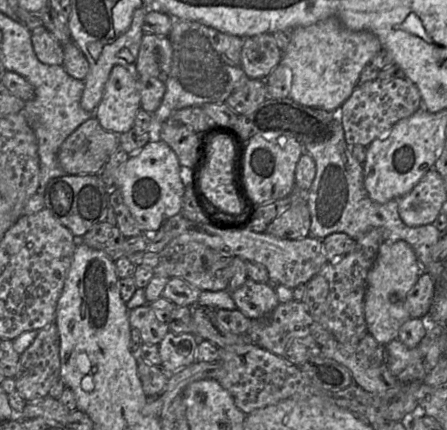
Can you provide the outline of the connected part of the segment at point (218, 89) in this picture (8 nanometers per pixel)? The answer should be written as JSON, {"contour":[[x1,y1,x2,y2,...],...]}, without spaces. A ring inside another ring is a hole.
{"contour":[[174,19,168,38,173,51,172,65,164,96,151,114,154,124,166,122,174,112,185,107,224,103,234,90,249,80,241,65,243,38,185,19]]}

